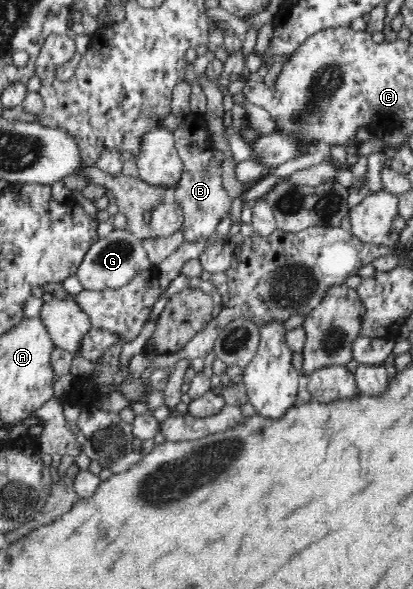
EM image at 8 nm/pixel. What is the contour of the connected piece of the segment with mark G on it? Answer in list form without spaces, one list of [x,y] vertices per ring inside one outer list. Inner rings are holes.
[[[128,228],[113,229],[101,240],[95,240],[88,248],[74,275],[77,276],[77,280],[81,282],[82,288],[85,290],[114,290],[127,284],[138,272],[151,266],[141,239],[133,235]]]

